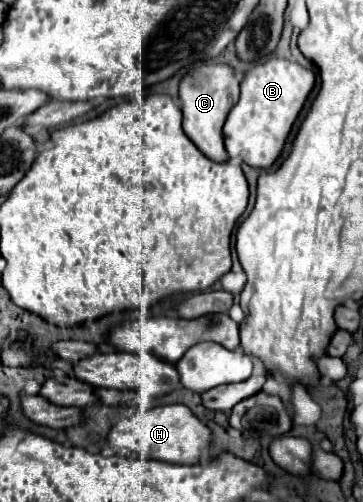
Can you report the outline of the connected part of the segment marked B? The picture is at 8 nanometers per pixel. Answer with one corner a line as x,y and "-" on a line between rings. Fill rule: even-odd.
270,57
264,63
256,63
246,73
240,85
240,99
224,125
224,143
230,159
240,159
256,169
268,169
280,157
314,83
314,73
296,61

